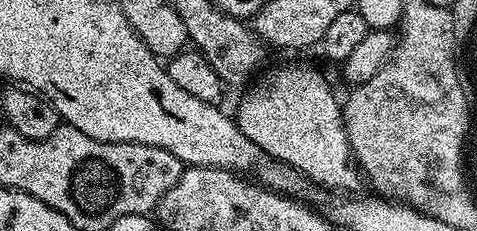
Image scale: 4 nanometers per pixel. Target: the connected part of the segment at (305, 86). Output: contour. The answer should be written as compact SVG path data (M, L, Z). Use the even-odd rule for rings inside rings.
M281 65L278 69L270 71L266 77L258 76L256 80L252 82L244 90L245 98L241 101L241 106L238 107L237 113L235 112L235 120L237 126L243 131L243 135L247 135L247 139L251 139L251 143L255 143L264 151L269 157L274 157L276 161L282 161L285 165L290 165L293 169L298 169L302 177L308 179L310 182L313 181L317 185L322 185L325 189L349 189L345 191L357 191L360 185L363 185L363 174L357 167L356 161L353 159L353 154L349 152L349 140L347 139L347 131L345 130L345 115L343 112L342 102L337 101L337 97L333 94L331 86L325 82L325 77L317 69L312 69L309 65Z

